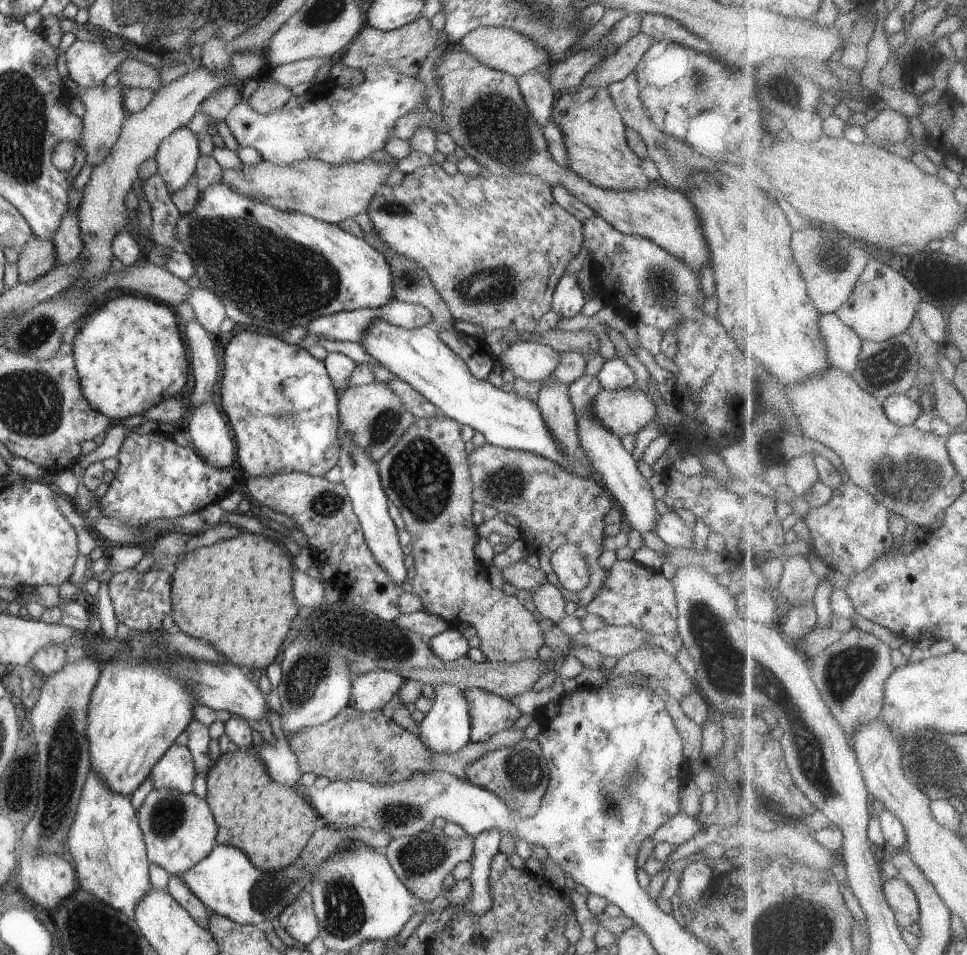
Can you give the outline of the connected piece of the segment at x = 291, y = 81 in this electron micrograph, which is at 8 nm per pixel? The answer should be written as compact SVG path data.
M311 58L308 60L297 60L293 63L280 65L276 68L268 70L266 76L270 80L274 80L276 84L284 86L284 88L293 88L304 82L311 82L314 74L318 72L318 68L324 62L334 61L336 58Z

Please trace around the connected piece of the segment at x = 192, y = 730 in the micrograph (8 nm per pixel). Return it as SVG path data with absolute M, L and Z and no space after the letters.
M192 718L192 722L184 728L184 732L188 734L187 747L191 752L195 768L202 776L207 776L210 764L213 764L208 754L208 744L211 739L209 727Z

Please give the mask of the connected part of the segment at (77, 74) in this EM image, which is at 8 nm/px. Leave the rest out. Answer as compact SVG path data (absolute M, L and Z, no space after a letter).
M79 39L64 54L70 78L82 88L102 85L108 75L116 70L116 66L120 66L122 60L132 58L123 48L114 54L104 44Z

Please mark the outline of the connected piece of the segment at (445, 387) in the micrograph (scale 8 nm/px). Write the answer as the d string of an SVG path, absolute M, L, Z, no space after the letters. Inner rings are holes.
M380 318L370 326L370 330L358 343L380 366L388 369L398 380L406 382L430 404L440 408L442 415L480 432L492 446L532 452L550 458L576 476L597 478L584 450L578 448L578 454L572 458L564 454L564 450L548 430L546 422L542 420L542 412L538 410L536 403L520 397L513 390L504 392L487 380L474 378L466 363L452 352L433 325L405 329Z

